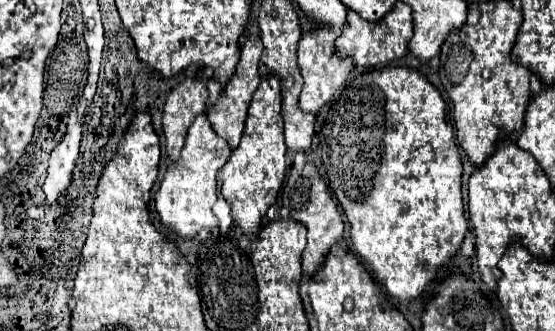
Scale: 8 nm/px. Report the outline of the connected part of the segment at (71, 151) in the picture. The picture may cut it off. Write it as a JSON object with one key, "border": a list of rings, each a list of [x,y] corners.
{"border":[[[76,117],[72,119],[74,121],[68,123],[64,139],[58,143],[58,147],[48,157],[46,181],[42,185],[48,203],[56,203],[58,197],[68,189],[70,179],[72,179],[74,161],[78,157],[78,147],[80,147],[80,137],[82,137],[82,127],[78,125]]]}

